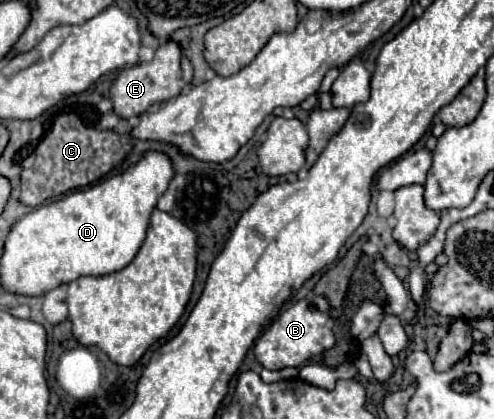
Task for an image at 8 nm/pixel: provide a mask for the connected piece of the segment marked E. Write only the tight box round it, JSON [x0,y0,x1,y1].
[110,41,192,119]

